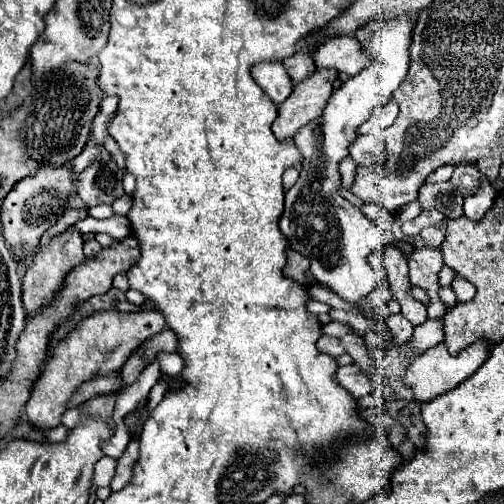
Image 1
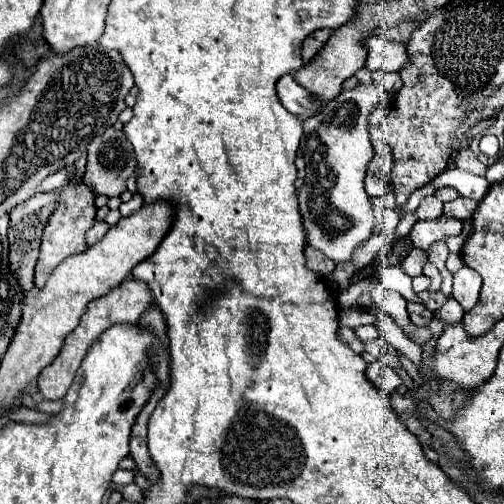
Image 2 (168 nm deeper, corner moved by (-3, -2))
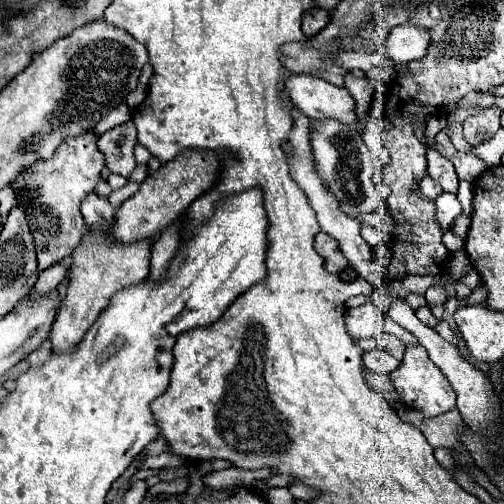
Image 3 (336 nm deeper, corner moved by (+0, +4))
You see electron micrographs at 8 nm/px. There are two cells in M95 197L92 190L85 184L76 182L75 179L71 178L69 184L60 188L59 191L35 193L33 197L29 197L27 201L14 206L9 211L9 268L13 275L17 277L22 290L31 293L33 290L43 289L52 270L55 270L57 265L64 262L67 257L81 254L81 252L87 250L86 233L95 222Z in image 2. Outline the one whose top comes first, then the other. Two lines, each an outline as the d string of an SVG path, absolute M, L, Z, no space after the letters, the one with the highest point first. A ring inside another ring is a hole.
M71 178L69 184L64 188L60 188L58 193L59 204L45 226L40 244L39 260L34 270L35 290L44 288L52 270L55 270L57 265L64 262L67 257L81 254L81 252L87 250L86 233L95 222L96 209L94 200L96 196L85 184L76 182L75 179Z
M58 191L41 192L35 193L33 197L29 197L27 201L18 206L14 206L9 211L9 268L12 270L13 275L17 277L22 290L28 291L29 293L35 290L34 270L39 260L43 232L51 214L57 209L58 204Z

